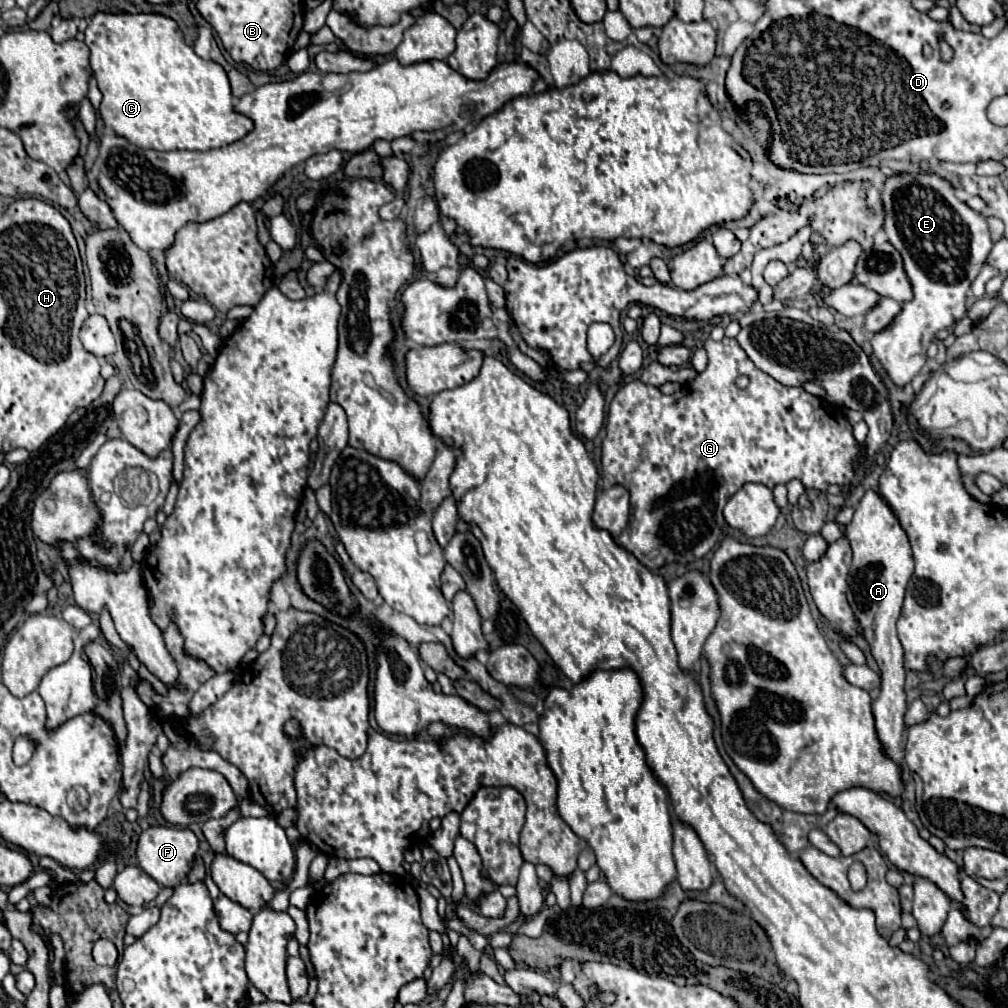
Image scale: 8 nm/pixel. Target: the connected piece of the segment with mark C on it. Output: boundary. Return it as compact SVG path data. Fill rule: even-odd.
M96 13L84 35L84 43L90 49L90 67L102 91L102 103L98 107L100 117L106 127L126 137L130 143L156 151L208 151L230 145L252 129L252 121L234 111L230 81L224 69L216 61L198 57L192 47L184 43L182 31L174 19L158 13Z

